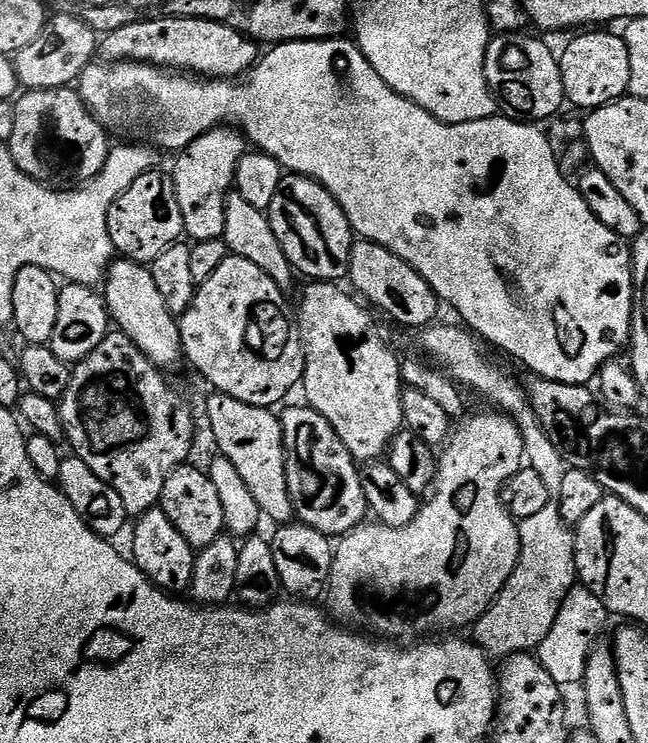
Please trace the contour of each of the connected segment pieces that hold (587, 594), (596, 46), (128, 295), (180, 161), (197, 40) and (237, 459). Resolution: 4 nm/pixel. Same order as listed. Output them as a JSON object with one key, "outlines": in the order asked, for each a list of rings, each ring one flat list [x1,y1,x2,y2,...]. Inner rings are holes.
{"outlines":[[[581,584,573,585,559,607,558,618,551,627,551,633,536,649,536,655,554,682,558,682,562,688,583,683,587,660,592,649,599,643,598,638,607,620,610,620,610,613,592,589]],[[584,30,573,36,576,37,565,46,564,53,561,51,558,56,565,101,576,108,591,110,612,104,616,100,623,100,625,96,629,95,630,51,627,50,623,35,616,33,615,36,612,30]],[[117,259,108,268,102,295,104,303,108,305,111,323,129,336,134,346,138,346,138,350,150,358,150,362,154,362,161,370,169,370,184,360,177,317,173,316,162,299,152,277,151,267,137,264,135,260]],[[232,126,212,128,175,157,176,165,170,168,178,206,182,209,184,236,189,241,218,240,226,230,226,202,236,183,236,167,244,157,246,137]],[[157,15,156,20,144,20,137,18,130,26,122,26,122,30,114,30,107,33,99,41,98,52,108,62,147,62,153,66,167,66,172,70,187,70,192,74,216,74,220,64,216,60,224,60,223,75,228,78,236,78,247,73,258,59,257,41,247,37,237,28,213,20,202,18,178,18,177,16]],[[212,394,208,400,208,424,212,427,212,436,216,439,219,455,224,456,234,467,246,486,250,486,250,494,254,494,254,502,258,502,261,513,273,520,273,525,283,526,293,523,296,507,292,505,292,495,288,489,288,458,284,450,284,427,280,425,280,416,275,411,258,406,250,406,246,402,238,402,238,398,230,398,223,394]]]}

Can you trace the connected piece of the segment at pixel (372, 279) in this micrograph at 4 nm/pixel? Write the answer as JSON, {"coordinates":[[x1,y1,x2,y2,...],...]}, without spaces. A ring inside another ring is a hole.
{"coordinates":[[361,239,359,242,353,243,348,276,350,281,352,280,353,286,351,285,351,287,377,313,379,313,378,311,385,312,390,319,397,320,402,327,423,330,437,323,439,316,436,315,439,314,440,308,442,309,440,297,426,282,426,278,422,278,422,274,418,274,418,270,414,270,409,264,402,262,402,258,398,258,398,254]]}

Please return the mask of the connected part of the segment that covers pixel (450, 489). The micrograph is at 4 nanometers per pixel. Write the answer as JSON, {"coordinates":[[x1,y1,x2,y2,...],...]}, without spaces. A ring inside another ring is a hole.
{"coordinates":[[496,410,491,411,480,412,477,416,472,417,469,415,463,421,465,424,461,428,459,425,453,431,448,443,443,445,436,465,436,481,432,484,430,495,421,503,420,513,414,518,414,522,410,522,410,526,391,528,379,522,365,522,353,532,347,532,345,536,339,537,332,557,332,577,328,583,328,592,330,597,332,596,333,609,331,608,331,611,337,621,343,622,353,629,375,634,380,638,404,638,400,636,424,638,429,634,439,633,436,632,439,628,464,628,467,624,468,627,475,625,476,621,480,619,480,615,496,601,496,596,504,588,505,582,510,578,520,557,520,530,517,520,508,513,508,505,504,503,504,487,508,485,510,478,514,478,514,474,518,474,521,468,525,467,526,457,524,439,516,421,507,414,501,414]]}

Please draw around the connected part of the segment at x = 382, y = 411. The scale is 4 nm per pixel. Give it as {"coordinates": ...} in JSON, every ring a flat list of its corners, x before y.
{"coordinates":[[308,282,305,285,304,297,300,300,300,312,298,308,298,324,303,329,302,389,304,388,304,396,308,399,305,400,307,407,322,414,322,418,326,418,330,426,334,426,338,438,342,438,342,446,346,446,353,460,379,461,391,448,392,439,404,428,400,379,401,357,396,357,388,349,379,326,372,321,373,313,351,291,343,292,340,289,341,285,336,282]]}

